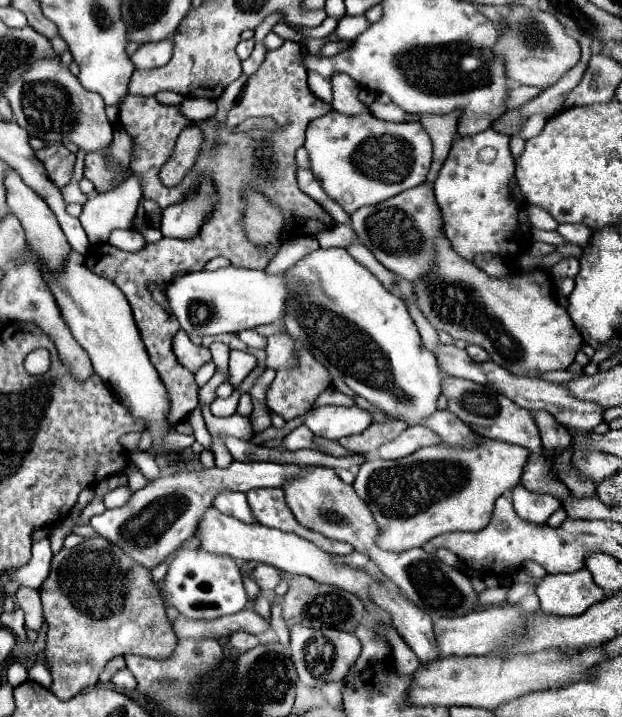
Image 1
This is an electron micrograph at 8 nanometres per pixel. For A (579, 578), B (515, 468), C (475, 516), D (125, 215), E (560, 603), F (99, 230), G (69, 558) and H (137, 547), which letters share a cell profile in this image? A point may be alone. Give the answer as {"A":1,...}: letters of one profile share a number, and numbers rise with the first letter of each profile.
{"A":1,"B":2,"C":2,"D":3,"E":1,"F":3,"G":4,"H":5}

